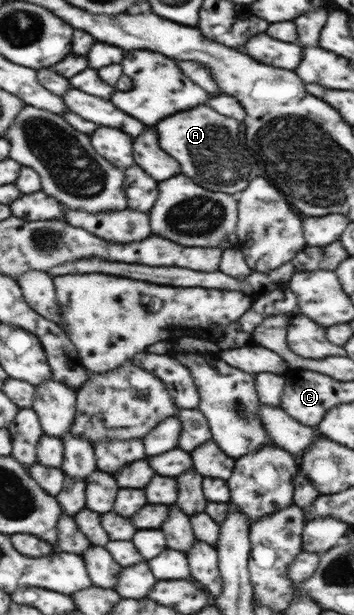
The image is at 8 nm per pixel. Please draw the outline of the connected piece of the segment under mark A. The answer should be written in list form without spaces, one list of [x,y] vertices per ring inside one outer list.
[[[208,105],[170,115],[156,125],[159,146],[181,165],[180,171],[208,191],[238,195],[260,175],[256,157],[246,157],[248,149],[240,139],[240,123],[224,117]]]

